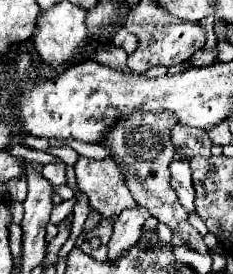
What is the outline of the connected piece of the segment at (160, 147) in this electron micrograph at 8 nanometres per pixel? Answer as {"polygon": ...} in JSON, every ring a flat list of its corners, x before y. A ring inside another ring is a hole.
{"polygon":[[139,113,131,115,127,119,121,119,113,131,105,135,105,147,109,147,113,161,121,167,121,173,127,179,127,187,137,201,137,205,145,207,151,217,155,217,159,223,165,223,173,233,179,233,181,239,187,243,189,249,209,255,209,249,203,243,203,237,199,231,187,221,187,211,177,203,177,195,169,185,169,163,173,161,173,143,169,139,169,133,177,119,171,113]]}

